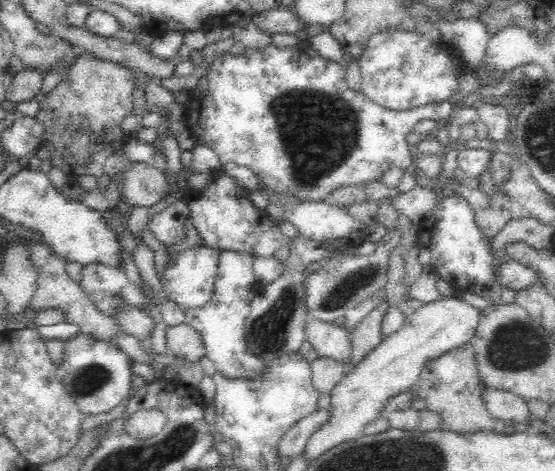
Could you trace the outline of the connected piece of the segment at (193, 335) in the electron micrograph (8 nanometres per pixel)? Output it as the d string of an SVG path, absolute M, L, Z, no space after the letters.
M185 322L168 326L166 329L166 347L167 351L176 357L194 362L206 356L205 344L200 333Z

